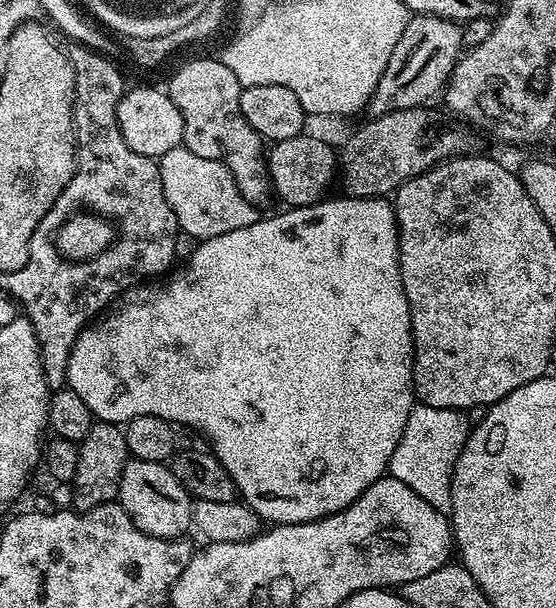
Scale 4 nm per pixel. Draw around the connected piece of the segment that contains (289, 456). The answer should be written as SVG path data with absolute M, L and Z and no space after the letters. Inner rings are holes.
M380 197L342 199L343 201L329 200L322 199L316 201L313 205L289 207L284 210L286 213L277 213L274 217L267 218L266 221L265 218L258 219L255 223L251 223L251 227L239 227L239 231L227 231L225 235L204 238L200 242L198 250L195 251L195 255L190 257L187 264L182 268L185 270L178 277L170 276L168 279L157 279L152 283L138 283L133 288L126 289L124 293L120 294L119 300L116 302L117 313L106 312L100 319L86 325L75 339L67 367L68 388L73 389L75 395L79 395L79 399L83 399L83 403L87 403L87 407L93 412L97 421L124 423L130 421L138 413L146 413L147 415L159 415L178 426L190 425L191 428L198 429L209 440L207 442L208 448L219 459L219 463L223 463L223 467L227 467L227 475L231 475L240 500L244 504L250 505L260 515L262 522L272 523L273 525L294 525L308 521L322 521L327 515L343 511L355 499L359 499L359 495L363 495L363 491L367 491L367 487L371 487L371 483L375 483L380 477L386 476L391 455L395 451L395 447L399 447L403 427L407 427L407 419L415 404L413 392L413 328L411 327L411 311L407 303L407 295L403 291L401 264L397 258L397 215L393 212L392 204Z

